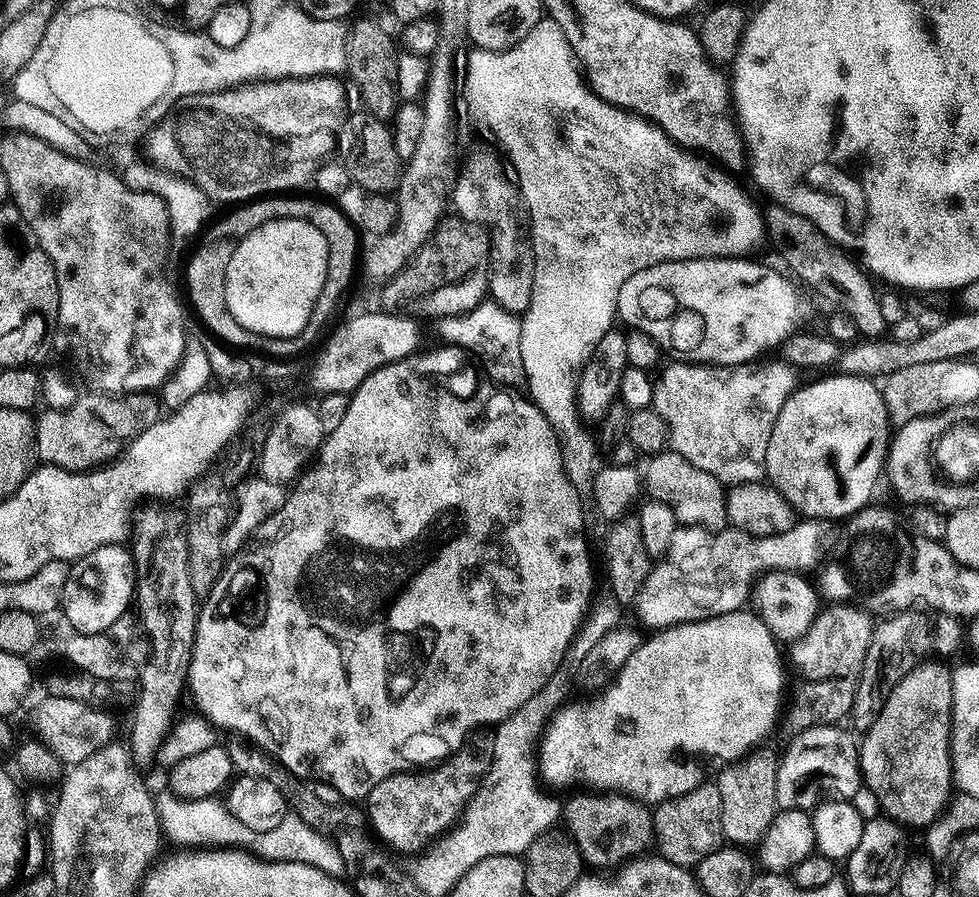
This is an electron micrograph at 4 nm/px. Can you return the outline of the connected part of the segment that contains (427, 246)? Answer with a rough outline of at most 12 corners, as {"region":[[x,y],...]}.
{"region":[[440,226],[383,285],[423,322],[488,296],[488,238]]}

